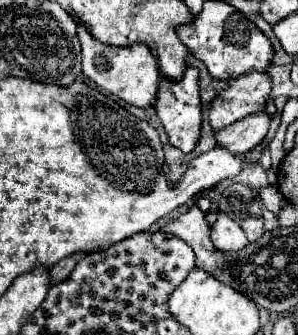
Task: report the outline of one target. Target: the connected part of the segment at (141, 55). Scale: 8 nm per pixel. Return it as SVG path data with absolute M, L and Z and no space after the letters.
M78 23L78 37L82 43L82 73L94 81L102 91L134 105L140 109L148 109L156 101L158 93L158 83L160 83L160 71L156 65L154 55L144 43L134 43L130 47L114 47L100 43L94 39L88 29Z

